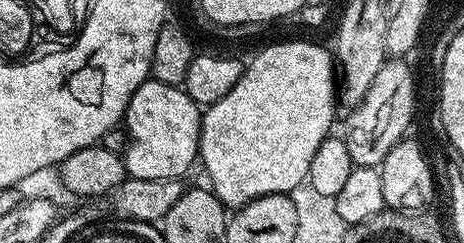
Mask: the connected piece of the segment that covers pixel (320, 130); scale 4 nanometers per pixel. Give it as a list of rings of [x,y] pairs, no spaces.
[[[281,41],[267,46],[250,65],[242,68],[239,83],[235,83],[219,103],[208,106],[201,114],[197,152],[199,165],[209,176],[208,188],[226,207],[240,207],[272,193],[289,195],[302,188],[309,175],[311,159],[315,159],[315,151],[319,151],[319,143],[330,136],[333,108],[338,105],[335,58],[328,48],[325,50],[309,41]]]

